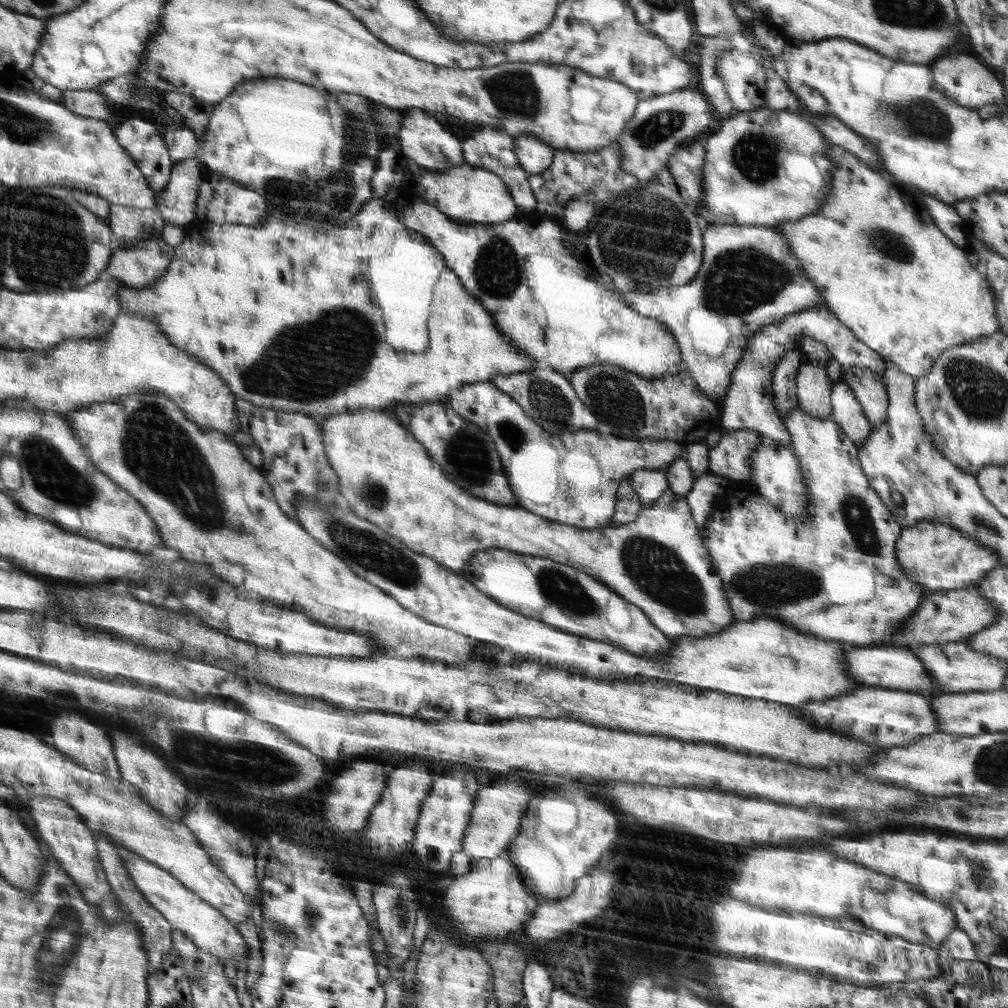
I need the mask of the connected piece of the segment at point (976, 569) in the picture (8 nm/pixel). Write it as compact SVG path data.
M923 520L903 529L897 543L897 563L910 580L929 588L934 593L962 589L985 577L986 573L1002 566L1001 558L993 548L983 546L975 538L962 534L951 524L941 520Z

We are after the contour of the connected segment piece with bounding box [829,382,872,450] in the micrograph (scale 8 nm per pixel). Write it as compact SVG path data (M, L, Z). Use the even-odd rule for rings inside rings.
M836 382L831 390L831 413L829 416L838 424L854 446L863 446L870 436L872 426L863 413L862 405L847 383Z

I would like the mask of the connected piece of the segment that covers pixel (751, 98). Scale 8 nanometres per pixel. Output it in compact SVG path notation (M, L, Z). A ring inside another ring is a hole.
M741 33L728 39L730 48L725 50L716 61L715 71L722 79L724 92L732 103L732 116L741 111L753 111L767 106L767 72L758 58L758 50Z

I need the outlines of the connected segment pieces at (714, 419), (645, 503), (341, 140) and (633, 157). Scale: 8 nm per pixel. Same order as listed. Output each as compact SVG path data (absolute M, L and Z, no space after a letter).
M604 362L573 370L570 381L582 404L597 417L599 422L608 424L611 434L615 437L634 440L671 440L680 442L685 446L694 442L710 442L712 446L711 459L709 461L710 474L723 476L734 481L746 482L746 480L750 479L751 460L749 460L749 456L766 438L751 428L740 430L724 429L721 426L723 400L721 400L721 397L719 400L710 400L707 397L708 394L704 394L697 387L695 380L689 375L687 370L682 369L679 373L660 379L643 378L630 370L624 370L623 367Z
M638 469L628 477L632 489L639 496L641 508L650 508L653 500L660 499L669 490L666 470Z
M262 77L245 81L228 98L214 104L209 127L201 133L203 138L197 138L190 129L166 130L163 136L174 162L198 159L203 173L217 172L261 193L268 202L269 217L340 230L374 198L372 180L381 152L380 132L371 111L371 101L360 94L319 91L295 80Z
M680 89L665 95L639 100L634 116L625 124L617 144L623 157L621 166L639 182L656 178L676 148L700 141L700 134L714 122L713 107L703 93L696 89Z

